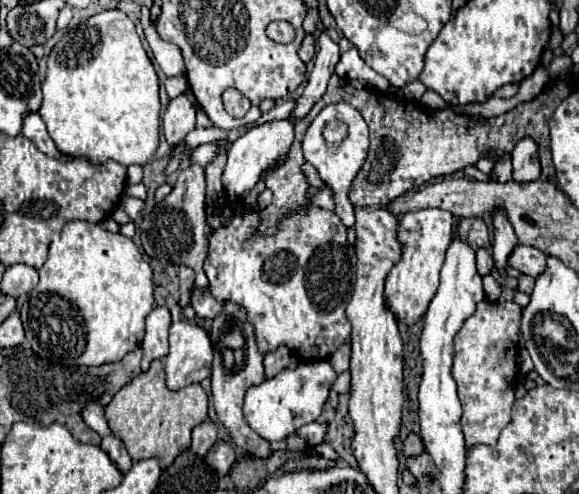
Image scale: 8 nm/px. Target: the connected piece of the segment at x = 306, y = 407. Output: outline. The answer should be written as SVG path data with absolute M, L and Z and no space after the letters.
M329 361L303 363L297 369L285 369L273 379L265 379L261 385L255 385L247 391L243 417L247 425L253 431L257 431L263 439L269 441L287 439L299 427L315 421L321 415L323 405L329 397L329 389L335 383L335 377L337 373L329 365Z

